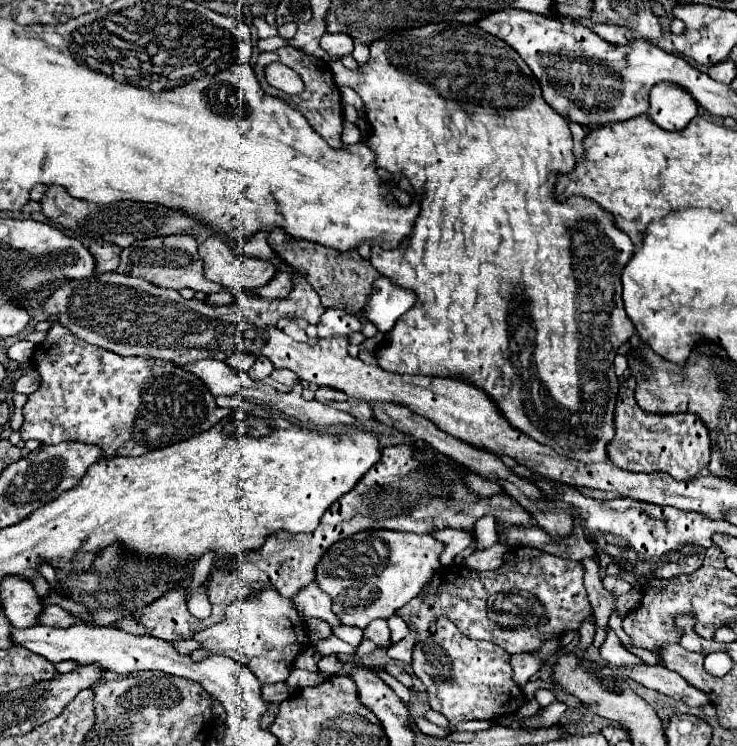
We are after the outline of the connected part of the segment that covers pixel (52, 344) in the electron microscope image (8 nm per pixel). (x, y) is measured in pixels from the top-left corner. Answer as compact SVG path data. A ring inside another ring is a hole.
M55 322L45 340L35 346L33 362L39 370L41 386L35 394L27 396L27 404L23 408L23 442L29 438L49 446L61 442L83 442L99 446L103 450L103 458L141 456L145 452L173 446L181 440L197 436L213 428L231 412L229 408L219 408L209 388L205 388L205 384L201 384L201 380L185 368L171 362L161 362L157 358L125 358L99 346L91 346L75 338L59 322Z

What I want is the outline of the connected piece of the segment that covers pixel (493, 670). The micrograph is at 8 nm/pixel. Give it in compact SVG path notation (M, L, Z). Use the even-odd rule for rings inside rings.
M439 618L435 622L435 632L425 642L417 644L417 648L413 650L413 672L425 684L431 710L443 714L453 724L465 720L491 720L515 714L525 704L523 690L513 682L509 654L493 642L479 642L463 636L449 618Z

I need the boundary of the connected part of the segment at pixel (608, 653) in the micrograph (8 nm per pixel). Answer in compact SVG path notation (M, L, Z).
M609 630L609 634L607 634L607 640L603 642L603 646L599 648L599 652L601 652L601 658L603 658L605 662L615 664L615 666L637 666L637 664L643 664L637 656L629 654L629 652L621 646L619 638L617 638L615 632L611 632L611 630Z

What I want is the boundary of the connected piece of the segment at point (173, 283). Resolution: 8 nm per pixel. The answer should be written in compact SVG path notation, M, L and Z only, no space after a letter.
M159 236L159 238L147 238L141 242L135 242L131 248L125 248L121 252L121 262L119 262L119 274L129 274L143 278L155 286L161 288L171 288L171 290L181 290L181 288L193 288L201 290L205 294L225 290L217 284L211 284L203 276L203 262L197 256L197 242L193 236Z

